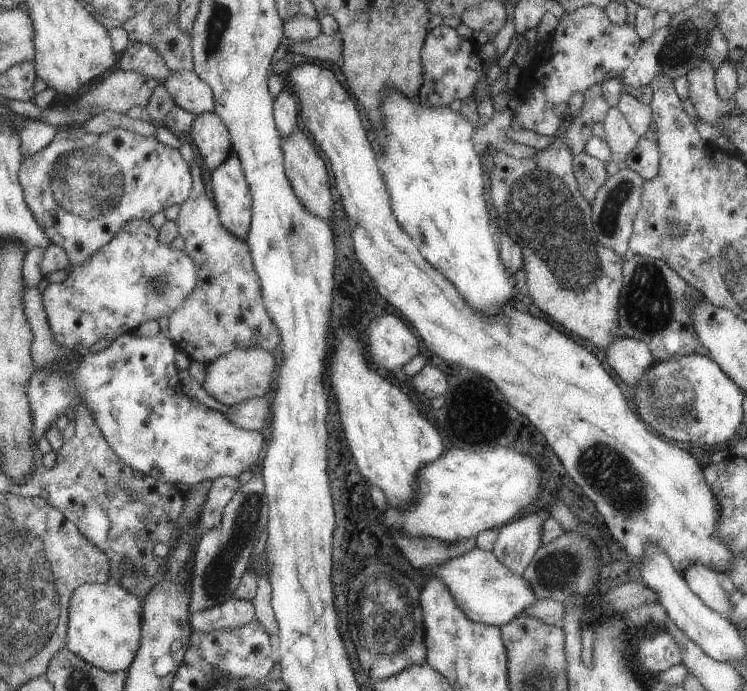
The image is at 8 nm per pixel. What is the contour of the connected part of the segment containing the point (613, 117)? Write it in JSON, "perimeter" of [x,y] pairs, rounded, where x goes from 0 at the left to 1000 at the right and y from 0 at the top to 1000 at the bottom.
{"perimeter":[[[826,153],[818,155],[806,174],[809,204],[815,213],[815,232],[826,236],[835,232],[853,205],[857,197],[842,182],[841,172],[831,165]]]}

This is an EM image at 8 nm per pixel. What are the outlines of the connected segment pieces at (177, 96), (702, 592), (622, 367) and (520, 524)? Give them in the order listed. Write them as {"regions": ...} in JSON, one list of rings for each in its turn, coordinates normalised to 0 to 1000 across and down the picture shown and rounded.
{"regions":[[[[240,101],[217,119],[234,152],[262,165],[285,164],[284,130],[258,103]]],[[[928,818],[922,819],[920,825],[914,825],[912,834],[914,834],[922,854],[946,880],[952,880],[954,886],[960,886],[968,894],[976,894],[979,877],[976,877],[973,857],[965,851],[964,841],[967,835],[961,828],[949,825],[946,819]]],[[[823,488],[809,509],[813,528],[842,562],[850,559],[861,538],[876,525],[866,499],[845,488]]],[[[722,737],[668,764],[659,800],[687,831],[697,832],[723,793],[726,763],[732,748],[732,738]]]]}

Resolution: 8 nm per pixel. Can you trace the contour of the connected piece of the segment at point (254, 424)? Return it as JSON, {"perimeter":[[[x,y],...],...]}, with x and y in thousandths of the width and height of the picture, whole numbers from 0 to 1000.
{"perimeter":[[[335,576],[332,580],[317,582],[315,588],[308,588],[307,596],[300,602],[317,618],[349,624],[361,599],[359,585],[355,576]]]}

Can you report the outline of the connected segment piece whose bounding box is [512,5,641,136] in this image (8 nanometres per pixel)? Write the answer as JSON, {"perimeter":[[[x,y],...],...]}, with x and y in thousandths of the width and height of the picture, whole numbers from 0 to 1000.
{"perimeter":[[[794,7],[778,9],[767,17],[754,17],[740,43],[738,71],[746,75],[735,82],[735,98],[727,114],[714,122],[705,142],[685,162],[685,174],[695,185],[718,194],[740,197],[748,185],[748,162],[756,162],[764,133],[782,133],[793,122],[831,111],[857,72],[857,54],[847,35],[821,33],[809,13]]]}

